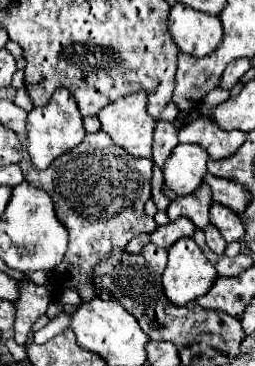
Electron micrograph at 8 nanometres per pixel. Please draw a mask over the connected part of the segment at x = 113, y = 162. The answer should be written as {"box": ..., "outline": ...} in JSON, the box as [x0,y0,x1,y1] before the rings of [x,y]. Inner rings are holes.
{"box":[25,131,155,301],"outline":[[[103,131],[85,135],[71,153],[61,155],[43,171],[29,167],[25,181],[51,197],[57,219],[69,231],[67,253],[55,271],[69,271],[69,289],[75,289],[83,301],[91,301],[99,295],[93,269],[101,259],[109,259],[115,249],[123,251],[135,235],[155,231],[155,221],[143,211],[145,201],[151,197],[151,167],[151,159],[131,157],[111,143]],[[73,271],[85,271],[85,279],[73,281]]]}

